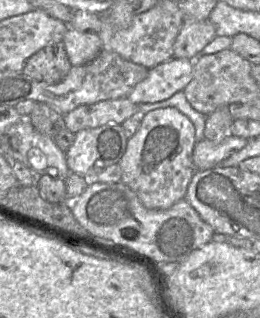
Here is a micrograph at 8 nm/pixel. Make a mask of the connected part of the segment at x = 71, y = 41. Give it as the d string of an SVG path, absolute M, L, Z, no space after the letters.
M68 28L62 42L72 66L82 66L94 60L103 49L102 41L96 33L82 33Z

